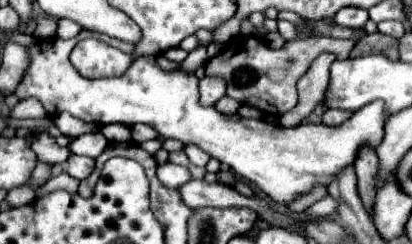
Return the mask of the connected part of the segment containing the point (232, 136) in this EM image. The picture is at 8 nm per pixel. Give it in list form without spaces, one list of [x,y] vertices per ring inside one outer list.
[[[82,30],[76,38],[58,40],[50,38],[46,42],[36,42],[30,46],[30,68],[26,70],[20,86],[18,98],[36,98],[46,108],[48,116],[54,118],[60,112],[70,112],[72,116],[92,122],[98,126],[106,124],[150,124],[160,132],[162,138],[176,138],[184,144],[198,144],[212,158],[226,162],[236,176],[256,184],[270,200],[288,206],[298,196],[310,192],[314,186],[328,186],[344,168],[354,166],[356,154],[362,146],[378,148],[384,138],[384,124],[388,114],[384,112],[382,100],[354,112],[350,120],[340,126],[308,124],[302,122],[294,128],[282,128],[268,124],[264,120],[238,118],[220,114],[214,106],[202,106],[198,102],[198,78],[194,74],[184,74],[182,70],[166,72],[158,68],[154,56],[136,58],[126,74],[118,78],[98,78],[88,80],[78,74],[70,64],[68,56],[84,38],[96,38],[120,48],[126,54],[134,52],[134,44],[126,44],[118,38],[106,34]]]

